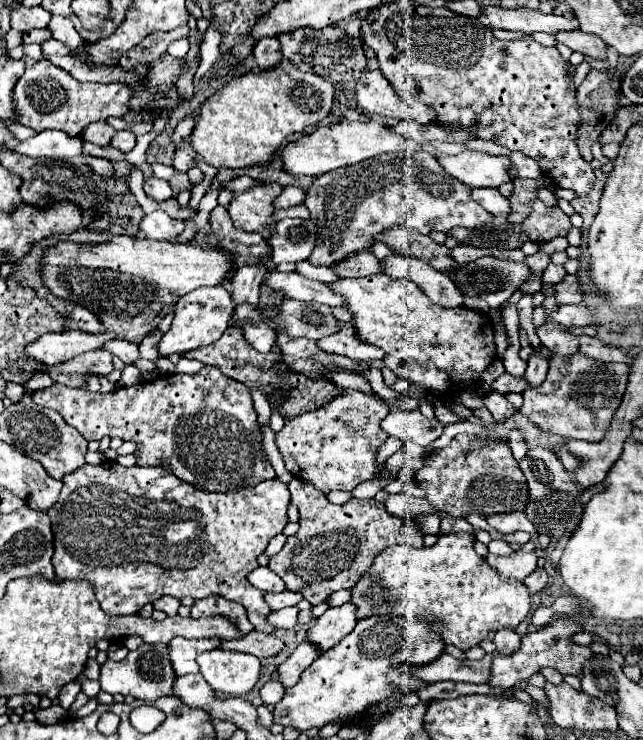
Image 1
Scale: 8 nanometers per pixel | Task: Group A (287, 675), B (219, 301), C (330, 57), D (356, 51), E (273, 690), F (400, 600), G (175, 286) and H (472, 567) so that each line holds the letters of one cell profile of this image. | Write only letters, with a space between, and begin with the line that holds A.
A
B
C D
E
F H
G

